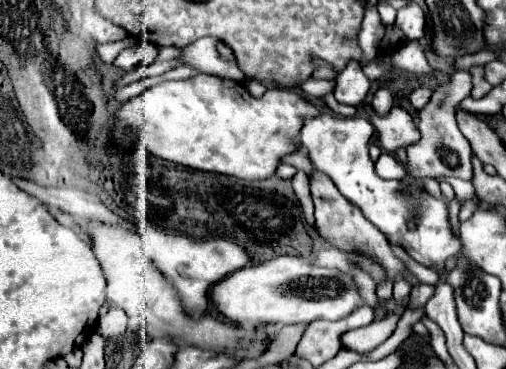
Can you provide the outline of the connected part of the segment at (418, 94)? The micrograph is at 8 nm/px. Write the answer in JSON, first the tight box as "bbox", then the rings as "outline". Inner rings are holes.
{"bbox":[407,87,431,109],"outline":[[[419,87],[419,89],[415,89],[407,99],[409,99],[409,103],[411,103],[413,107],[421,109],[421,107],[425,107],[425,105],[429,103],[429,99],[431,99],[431,91],[425,89],[425,87]]]}

